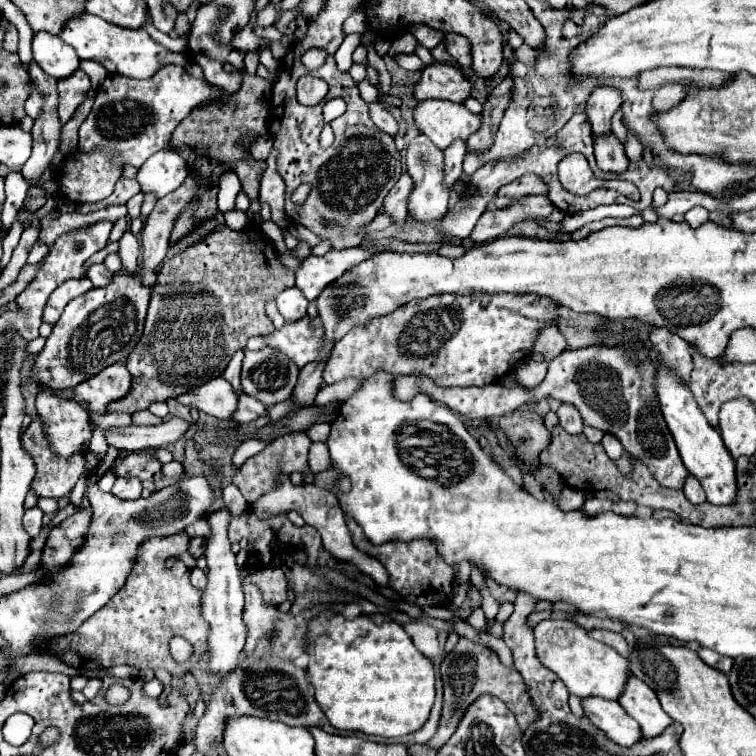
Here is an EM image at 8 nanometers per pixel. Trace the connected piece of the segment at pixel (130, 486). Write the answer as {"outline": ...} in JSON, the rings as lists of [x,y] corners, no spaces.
{"outline":[[[119,477],[111,489],[111,493],[119,499],[139,499],[141,497],[141,481],[139,479],[123,479]]]}

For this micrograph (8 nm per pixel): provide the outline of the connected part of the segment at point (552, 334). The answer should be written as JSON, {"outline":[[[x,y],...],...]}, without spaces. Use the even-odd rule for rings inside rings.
{"outline":[[[547,325],[537,335],[529,357],[533,357],[535,353],[543,353],[545,355],[545,361],[551,361],[553,357],[557,357],[563,351],[565,351],[565,337],[557,331],[557,327],[549,327]]]}

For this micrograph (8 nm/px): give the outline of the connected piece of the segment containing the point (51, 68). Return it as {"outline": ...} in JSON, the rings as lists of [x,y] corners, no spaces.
{"outline":[[[35,33],[33,35],[33,59],[51,77],[69,77],[79,67],[79,57],[71,45],[65,45],[59,35]]]}

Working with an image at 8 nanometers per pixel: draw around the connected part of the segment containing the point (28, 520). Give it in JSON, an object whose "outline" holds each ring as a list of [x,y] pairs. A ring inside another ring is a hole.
{"outline":[[[37,505],[25,509],[25,515],[23,515],[23,527],[27,529],[29,535],[33,535],[33,537],[39,535],[39,531],[41,531],[41,521],[43,521],[43,511],[41,511]]]}

